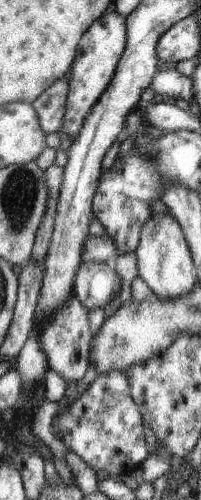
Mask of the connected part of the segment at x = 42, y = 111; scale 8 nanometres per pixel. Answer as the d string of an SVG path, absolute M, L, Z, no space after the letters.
M60 77L30 104L36 111L39 127L44 136L51 132L58 132L62 124L68 85L68 77Z

